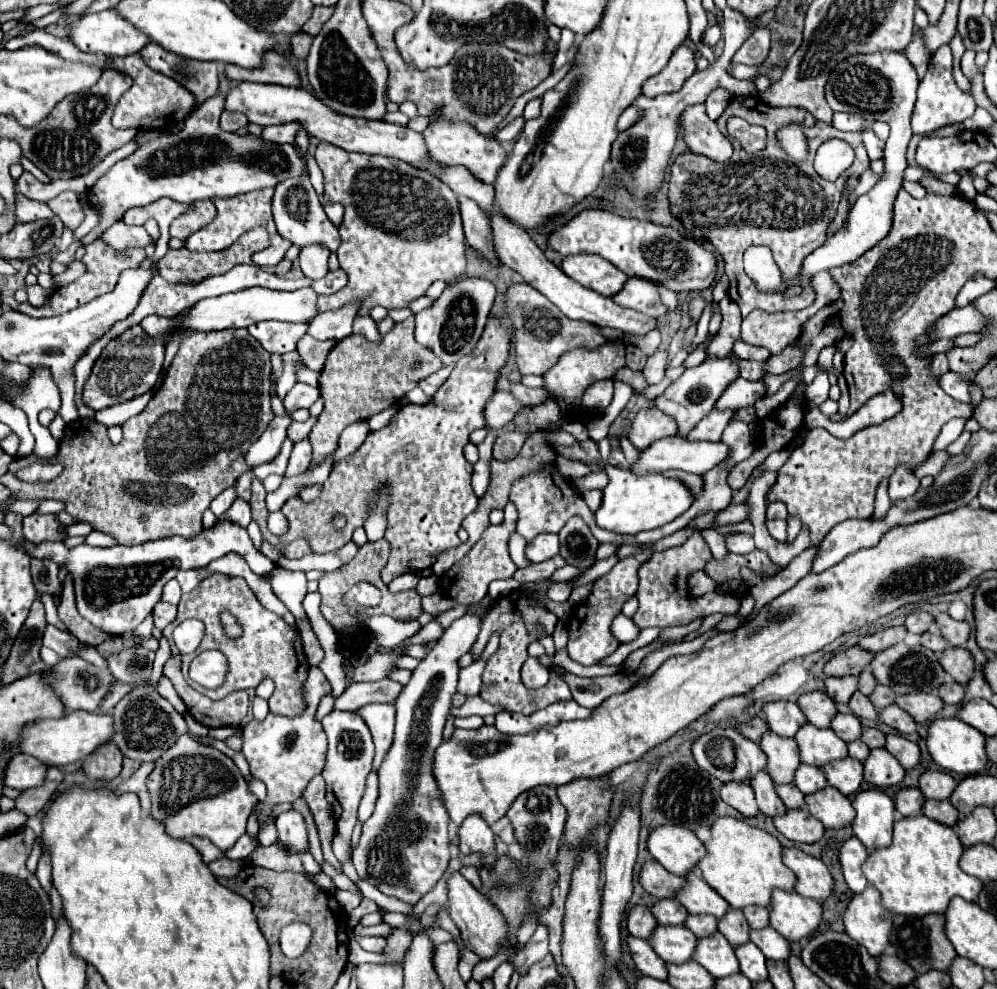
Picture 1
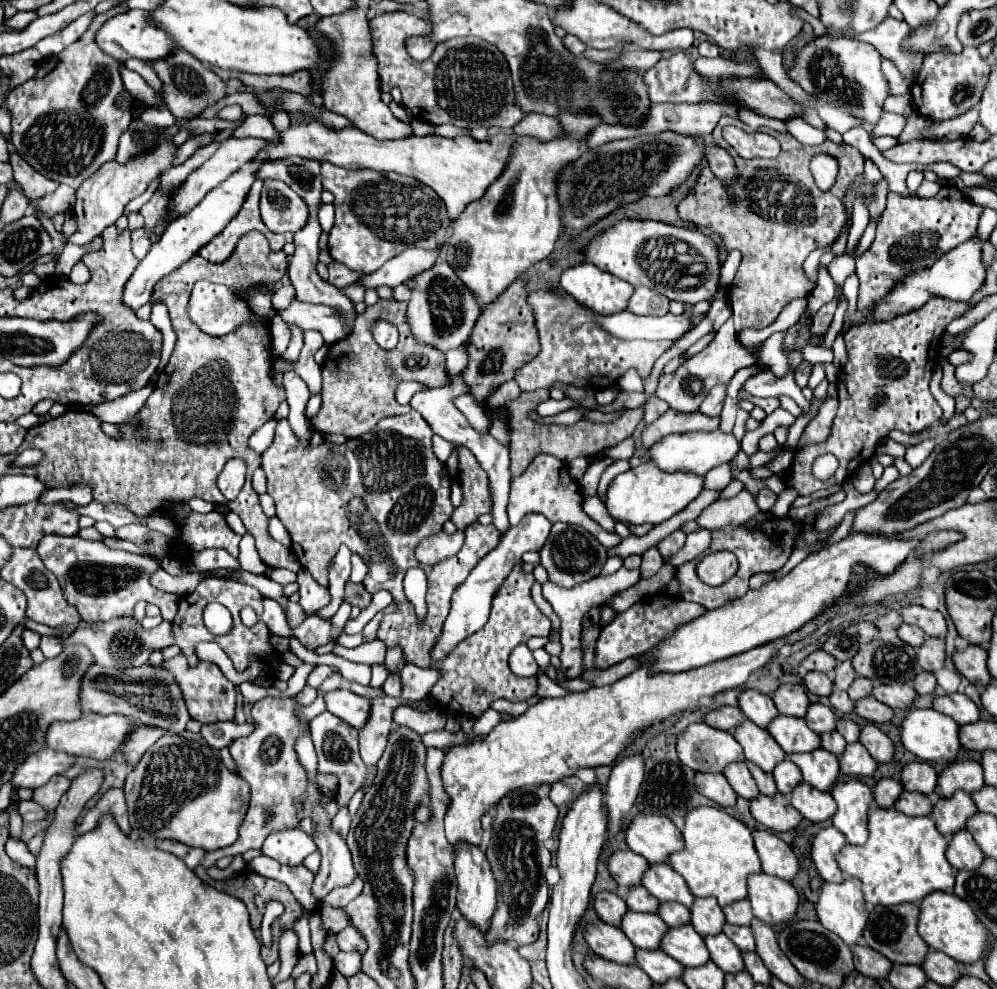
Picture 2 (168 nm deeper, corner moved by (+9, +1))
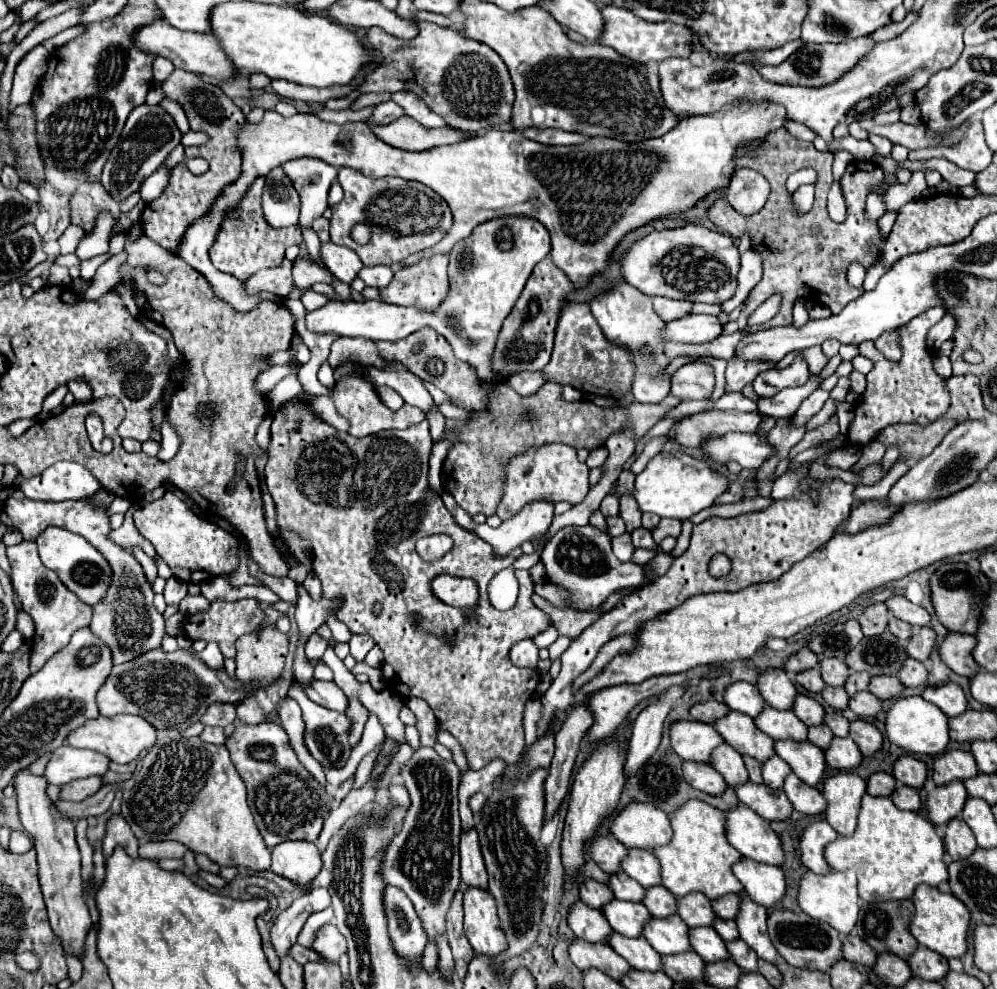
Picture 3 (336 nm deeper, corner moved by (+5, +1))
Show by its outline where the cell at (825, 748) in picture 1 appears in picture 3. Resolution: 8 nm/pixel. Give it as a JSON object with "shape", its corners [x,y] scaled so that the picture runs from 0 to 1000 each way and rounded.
{"shape":[[[766,715],[764,721],[756,727],[756,731],[774,747],[808,749],[810,743],[810,735],[794,719],[780,719],[774,715]]]}

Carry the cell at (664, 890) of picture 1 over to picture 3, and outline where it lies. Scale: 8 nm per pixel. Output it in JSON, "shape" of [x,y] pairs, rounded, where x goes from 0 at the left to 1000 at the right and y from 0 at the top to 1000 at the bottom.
{"shape":[[[600,844],[594,848],[594,852],[590,856],[590,865],[598,871],[598,875],[606,883],[614,885],[614,883],[622,881],[622,871],[630,865],[630,860],[622,850],[614,848],[614,846]]]}

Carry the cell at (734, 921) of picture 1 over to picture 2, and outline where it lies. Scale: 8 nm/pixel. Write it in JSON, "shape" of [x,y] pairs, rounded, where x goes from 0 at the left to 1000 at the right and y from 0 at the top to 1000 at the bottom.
{"shape":[[[700,907],[692,917],[692,921],[694,921],[694,935],[704,947],[724,943],[724,937],[728,933],[726,921],[716,907],[708,907],[708,909]]]}

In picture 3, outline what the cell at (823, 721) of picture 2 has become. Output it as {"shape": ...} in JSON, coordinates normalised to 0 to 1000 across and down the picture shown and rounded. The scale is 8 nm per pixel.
{"shape":[[[798,703],[796,713],[794,713],[794,719],[796,719],[796,723],[798,723],[802,729],[806,729],[810,735],[812,735],[812,733],[822,733],[824,727],[826,727],[826,717],[824,717],[824,713],[822,713],[818,707],[810,705],[810,703]]]}

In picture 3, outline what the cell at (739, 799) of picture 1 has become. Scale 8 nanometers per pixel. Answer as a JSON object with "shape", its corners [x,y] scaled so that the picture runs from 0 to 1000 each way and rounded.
{"shape":[[[684,769],[684,778],[686,778],[686,790],[690,790],[690,794],[694,794],[696,798],[702,798],[712,804],[722,804],[728,798],[726,786],[712,774],[702,774],[698,769],[692,771]]]}

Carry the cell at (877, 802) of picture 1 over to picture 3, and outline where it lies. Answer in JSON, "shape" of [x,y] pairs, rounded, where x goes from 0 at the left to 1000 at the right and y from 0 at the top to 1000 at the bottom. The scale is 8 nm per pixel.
{"shape":[[[843,780],[824,790],[824,804],[828,808],[828,830],[841,844],[855,844],[859,838],[861,818],[869,790],[853,780]]]}

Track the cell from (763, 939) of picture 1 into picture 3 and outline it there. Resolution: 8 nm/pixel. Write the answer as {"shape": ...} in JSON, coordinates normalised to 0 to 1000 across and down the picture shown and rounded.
{"shape":[[[718,929],[714,933],[714,937],[718,939],[718,943],[726,949],[726,951],[734,951],[740,947],[740,939],[738,939],[738,933],[736,931],[726,931],[726,929]]]}

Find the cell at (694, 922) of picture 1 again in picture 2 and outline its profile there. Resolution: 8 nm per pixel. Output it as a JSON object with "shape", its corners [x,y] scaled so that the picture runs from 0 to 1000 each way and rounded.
{"shape":[[[664,913],[662,915],[662,921],[660,925],[666,929],[666,933],[670,937],[682,937],[682,935],[688,935],[692,933],[692,919],[688,915],[682,915],[682,913]]]}

